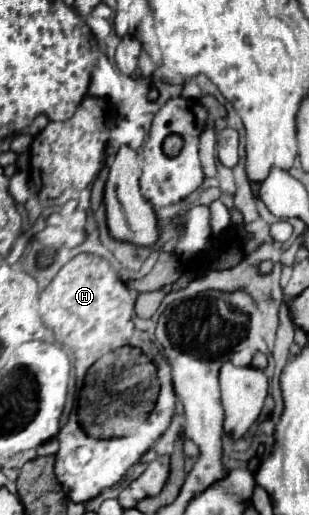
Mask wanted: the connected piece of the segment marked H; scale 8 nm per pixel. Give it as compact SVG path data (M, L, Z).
M80 254L74 260L70 260L58 276L48 284L42 298L42 308L46 308L42 320L44 326L54 332L54 340L60 342L66 348L72 348L76 354L76 370L88 370L100 356L106 352L112 352L116 348L128 346L134 338L134 324L132 324L132 312L134 312L134 300L130 296L128 286L120 280L114 266L94 254Z

